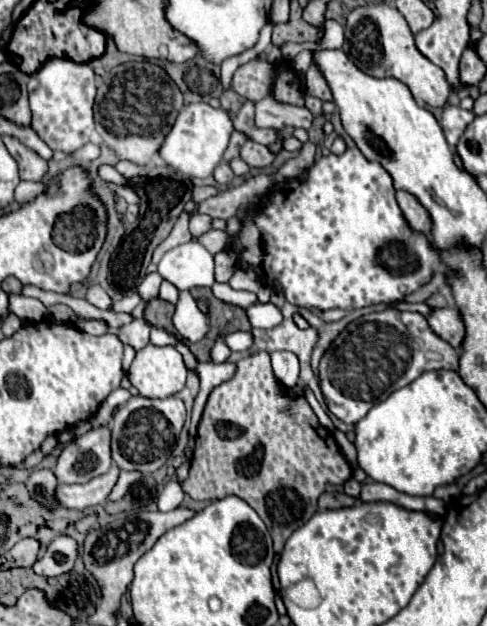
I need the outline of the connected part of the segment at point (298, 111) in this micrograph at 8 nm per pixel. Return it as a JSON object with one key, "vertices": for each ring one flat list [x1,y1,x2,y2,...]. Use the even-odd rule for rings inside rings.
{"vertices":[[266,96,264,100,256,102,256,116,254,124,256,128,304,128,308,130,314,116,304,106,292,106,278,102,274,96]]}

